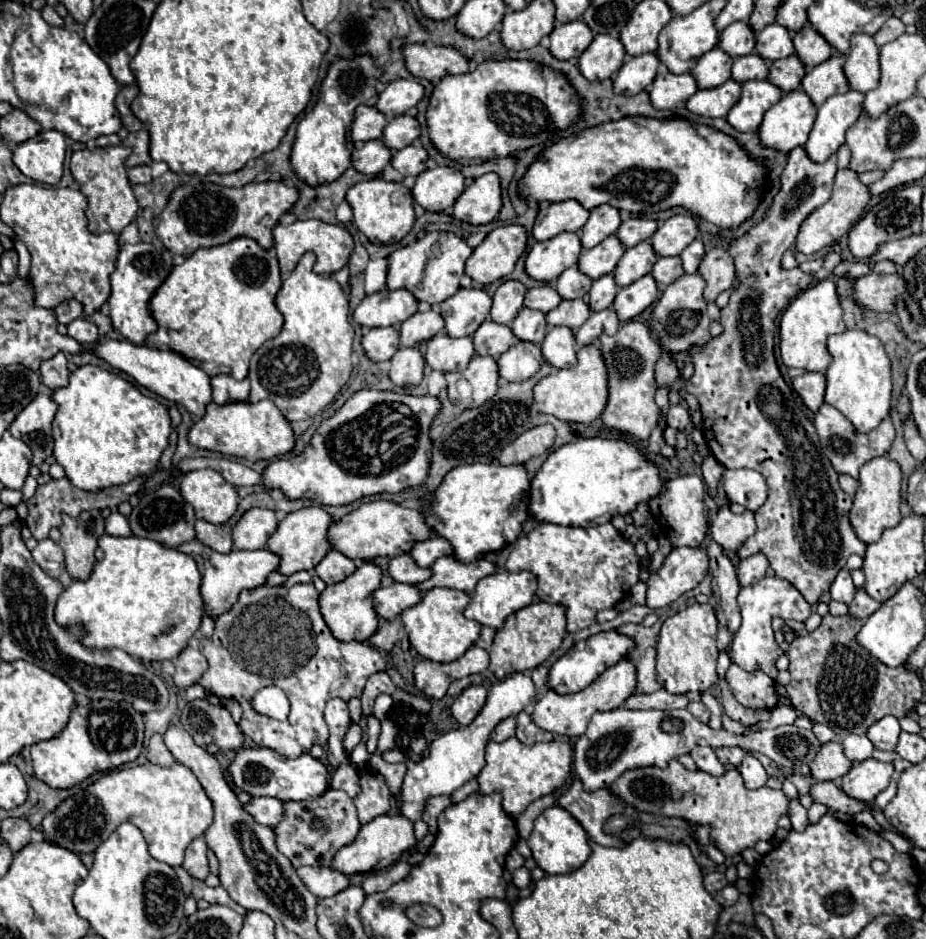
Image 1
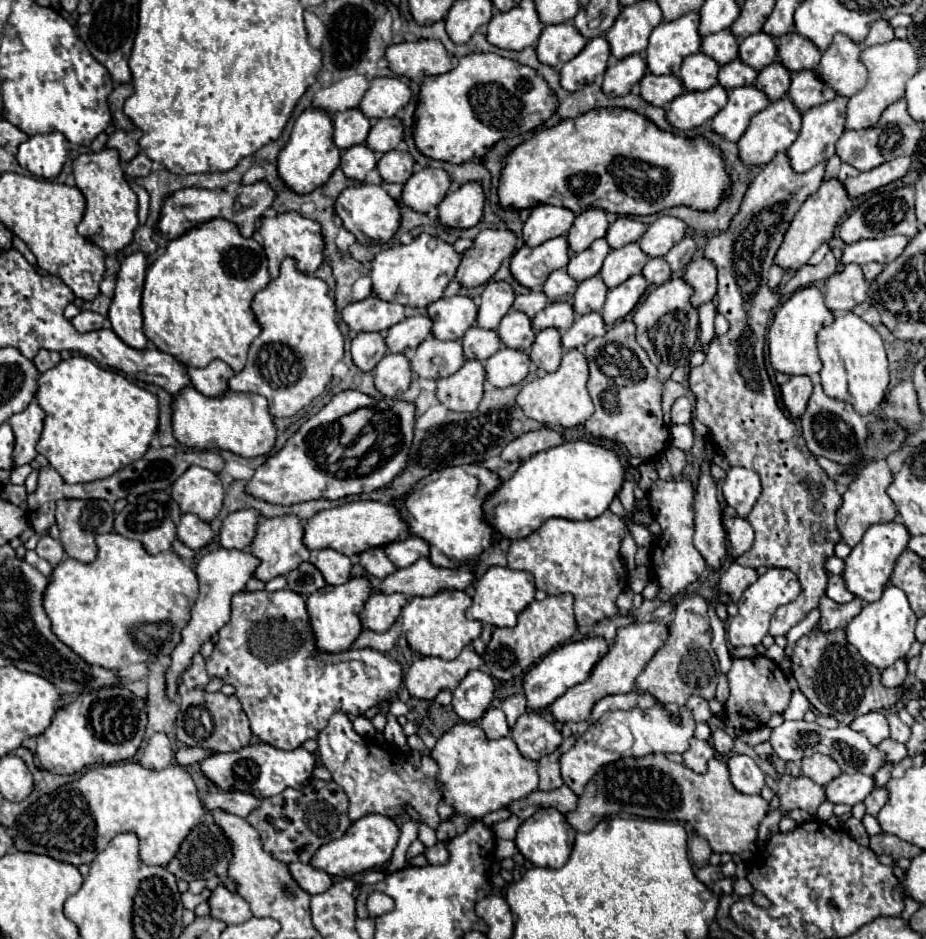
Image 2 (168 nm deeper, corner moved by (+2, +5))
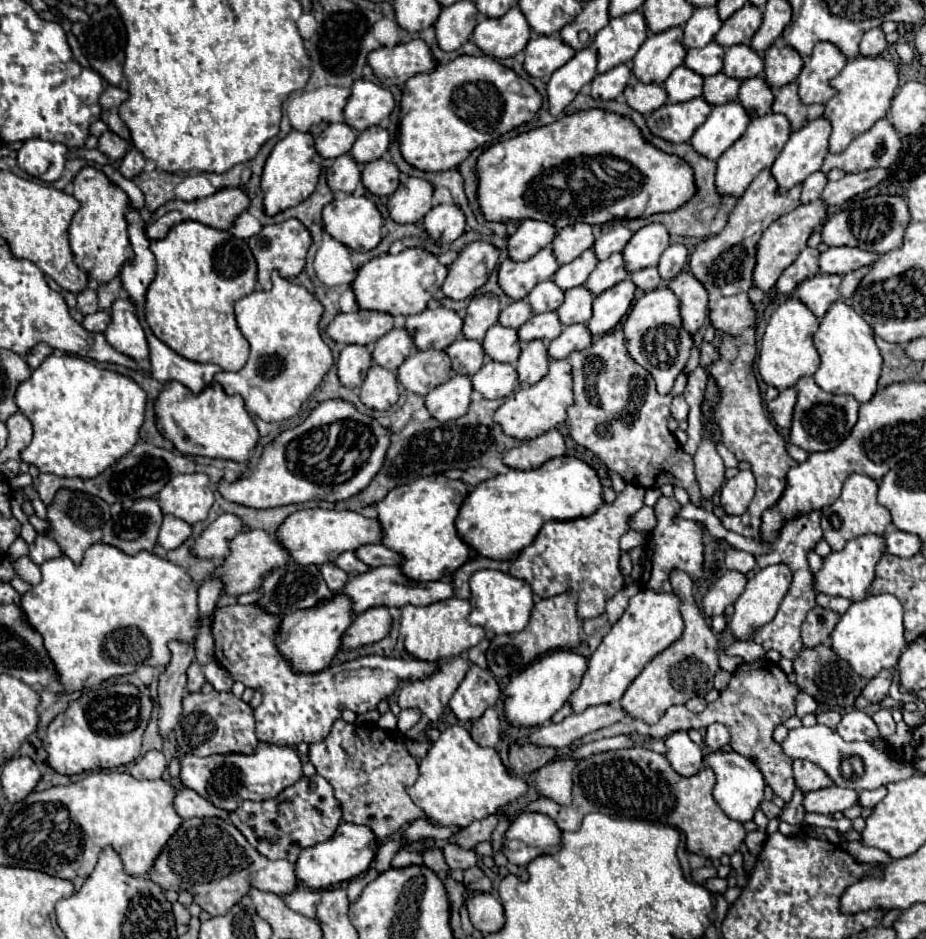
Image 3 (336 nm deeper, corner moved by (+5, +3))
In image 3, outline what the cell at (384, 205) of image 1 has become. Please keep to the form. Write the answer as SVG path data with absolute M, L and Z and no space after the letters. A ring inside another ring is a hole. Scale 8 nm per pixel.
M366 196L336 198L324 206L326 232L344 246L360 252L376 248L382 240L384 218L378 206Z

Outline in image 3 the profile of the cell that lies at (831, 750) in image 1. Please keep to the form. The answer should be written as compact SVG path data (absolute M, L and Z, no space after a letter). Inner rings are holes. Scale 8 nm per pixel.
M794 760L794 778L796 784L802 788L802 792L820 790L832 784L830 776L818 764L808 760Z

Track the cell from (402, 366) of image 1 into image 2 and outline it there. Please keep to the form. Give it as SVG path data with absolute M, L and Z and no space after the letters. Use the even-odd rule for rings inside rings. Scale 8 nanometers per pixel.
M387 354L375 366L375 388L385 398L397 398L411 384L411 366L403 354Z

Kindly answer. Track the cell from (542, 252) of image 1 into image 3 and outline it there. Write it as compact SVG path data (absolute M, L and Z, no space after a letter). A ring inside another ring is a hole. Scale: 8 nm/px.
M546 246L526 262L516 262L512 258L506 258L500 264L498 282L512 300L522 300L530 294L530 290L538 282L552 278L558 268L560 268L560 264L556 260L552 248Z

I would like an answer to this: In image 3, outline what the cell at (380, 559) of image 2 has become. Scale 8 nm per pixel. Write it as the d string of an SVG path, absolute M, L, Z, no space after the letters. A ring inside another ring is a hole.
M354 552L340 554L340 556L336 558L336 564L338 564L342 570L346 570L350 576L354 576L354 574L364 574L366 570L370 570L370 566L366 566L362 560L358 560Z

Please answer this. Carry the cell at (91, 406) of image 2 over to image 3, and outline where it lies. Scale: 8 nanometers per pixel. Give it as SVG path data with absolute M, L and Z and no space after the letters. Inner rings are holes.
M50 356L32 376L16 390L16 404L34 426L34 438L30 446L20 454L24 462L38 466L40 472L56 474L62 478L94 478L112 466L118 458L124 458L140 440L140 428L146 412L146 392L128 376L98 368L96 364L80 356Z

